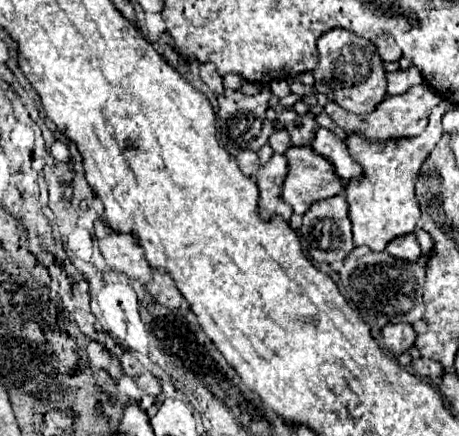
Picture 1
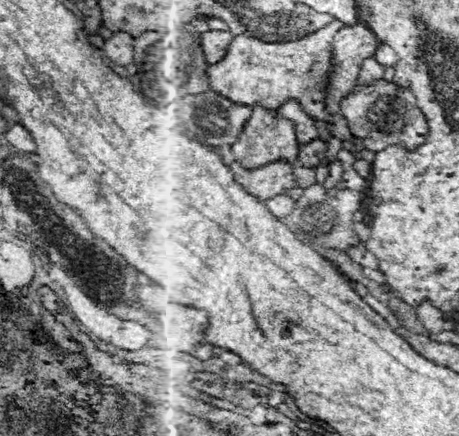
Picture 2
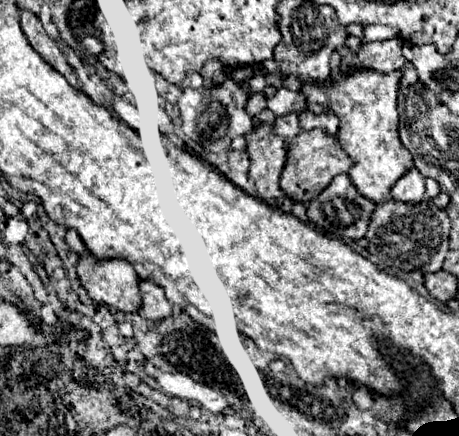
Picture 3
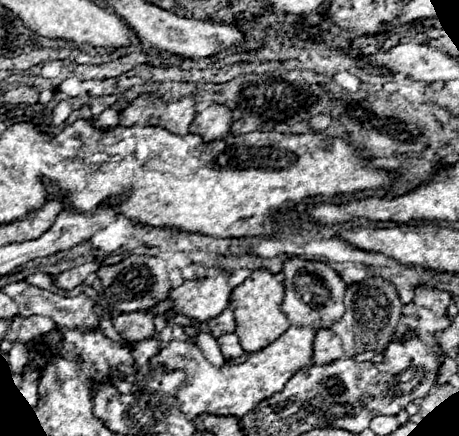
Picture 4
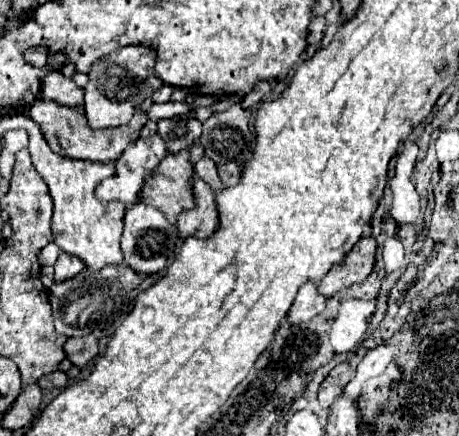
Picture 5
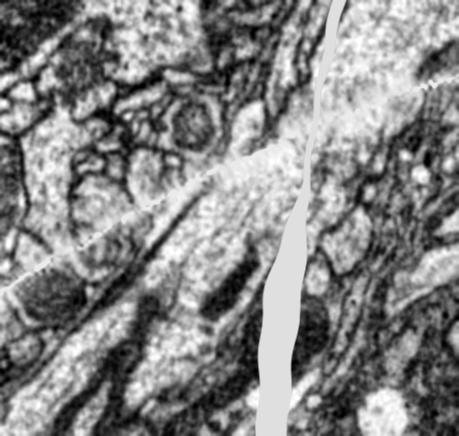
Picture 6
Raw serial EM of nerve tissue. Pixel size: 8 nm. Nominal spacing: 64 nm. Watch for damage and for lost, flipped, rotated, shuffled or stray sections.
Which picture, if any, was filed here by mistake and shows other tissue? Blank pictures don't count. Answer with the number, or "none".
none

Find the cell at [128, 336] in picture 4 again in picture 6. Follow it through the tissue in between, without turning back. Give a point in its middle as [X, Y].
[143, 99]

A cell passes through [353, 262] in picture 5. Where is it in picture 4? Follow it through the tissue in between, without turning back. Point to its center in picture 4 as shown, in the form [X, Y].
[148, 108]

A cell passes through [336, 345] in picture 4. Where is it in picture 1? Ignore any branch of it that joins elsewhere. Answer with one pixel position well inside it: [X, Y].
[407, 249]

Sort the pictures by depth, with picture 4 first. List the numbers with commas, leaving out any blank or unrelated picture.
4, 6, 3, 2, 1, 5

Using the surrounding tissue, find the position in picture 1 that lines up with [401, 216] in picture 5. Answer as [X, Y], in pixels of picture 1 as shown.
[69, 211]

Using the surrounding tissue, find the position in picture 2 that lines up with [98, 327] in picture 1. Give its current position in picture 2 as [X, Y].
[97, 354]

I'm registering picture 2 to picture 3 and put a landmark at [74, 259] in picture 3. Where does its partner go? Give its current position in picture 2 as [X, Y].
[222, 361]

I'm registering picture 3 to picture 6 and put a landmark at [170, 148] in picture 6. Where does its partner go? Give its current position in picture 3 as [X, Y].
[236, 127]

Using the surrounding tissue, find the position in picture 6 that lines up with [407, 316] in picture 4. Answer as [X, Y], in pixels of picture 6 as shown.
[17, 318]

